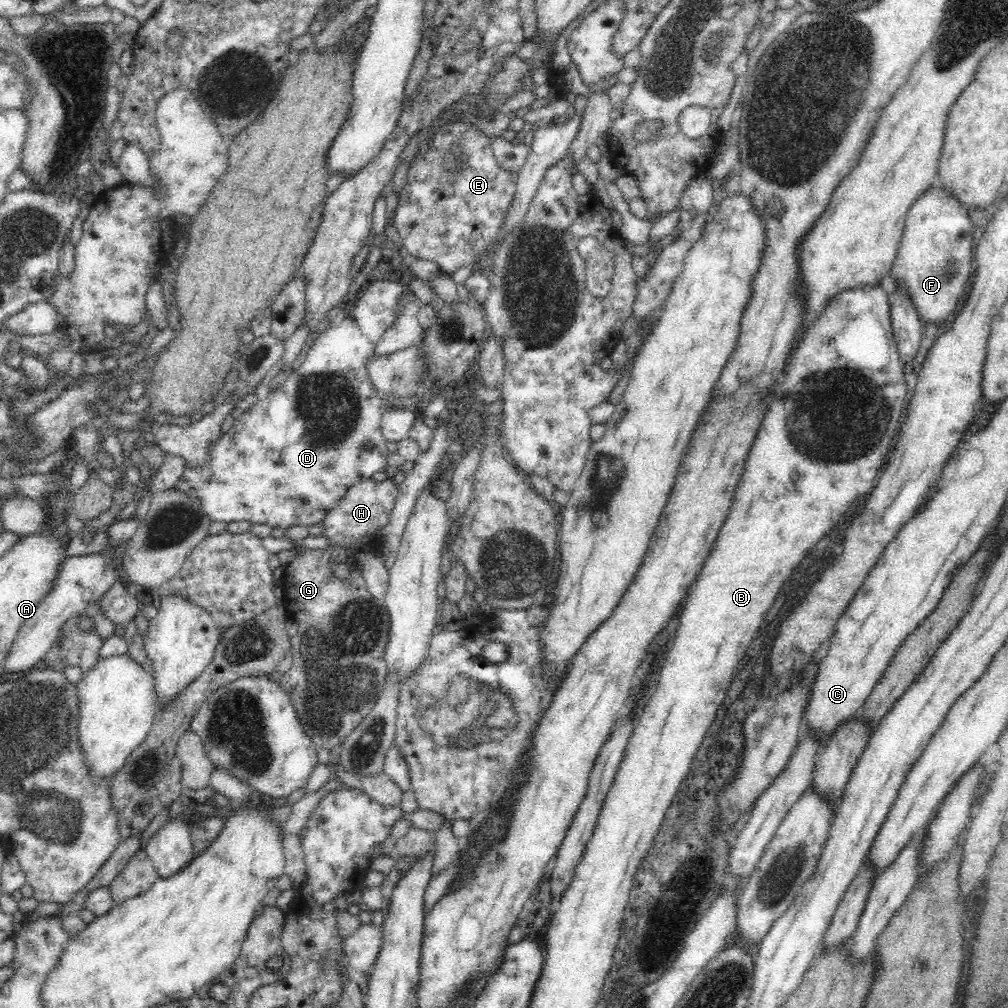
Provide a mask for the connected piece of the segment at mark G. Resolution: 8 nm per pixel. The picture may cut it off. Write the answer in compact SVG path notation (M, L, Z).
M330 547L322 548L321 550L306 549L301 554L296 555L296 558L287 564L285 567L284 578L282 579L282 590L284 591L282 601L286 610L290 616L290 620L298 623L298 633L291 638L291 654L293 656L293 663L288 672L283 673L278 678L279 687L284 692L288 693L291 698L292 704L296 709L299 716L300 724L304 729L304 732L312 739L312 742L318 749L326 748L326 750L335 753L340 745L346 740L346 737L362 722L362 719L372 710L374 704L380 694L382 694L382 688L385 686L387 678L387 664L383 659L384 649L390 642L390 617L385 604L382 600L376 599L366 587L366 580L363 578L362 572L356 566L351 566L348 577L344 579L338 579L334 577L334 571L332 566L344 562L344 560L351 560L351 551L344 549L344 547Z

